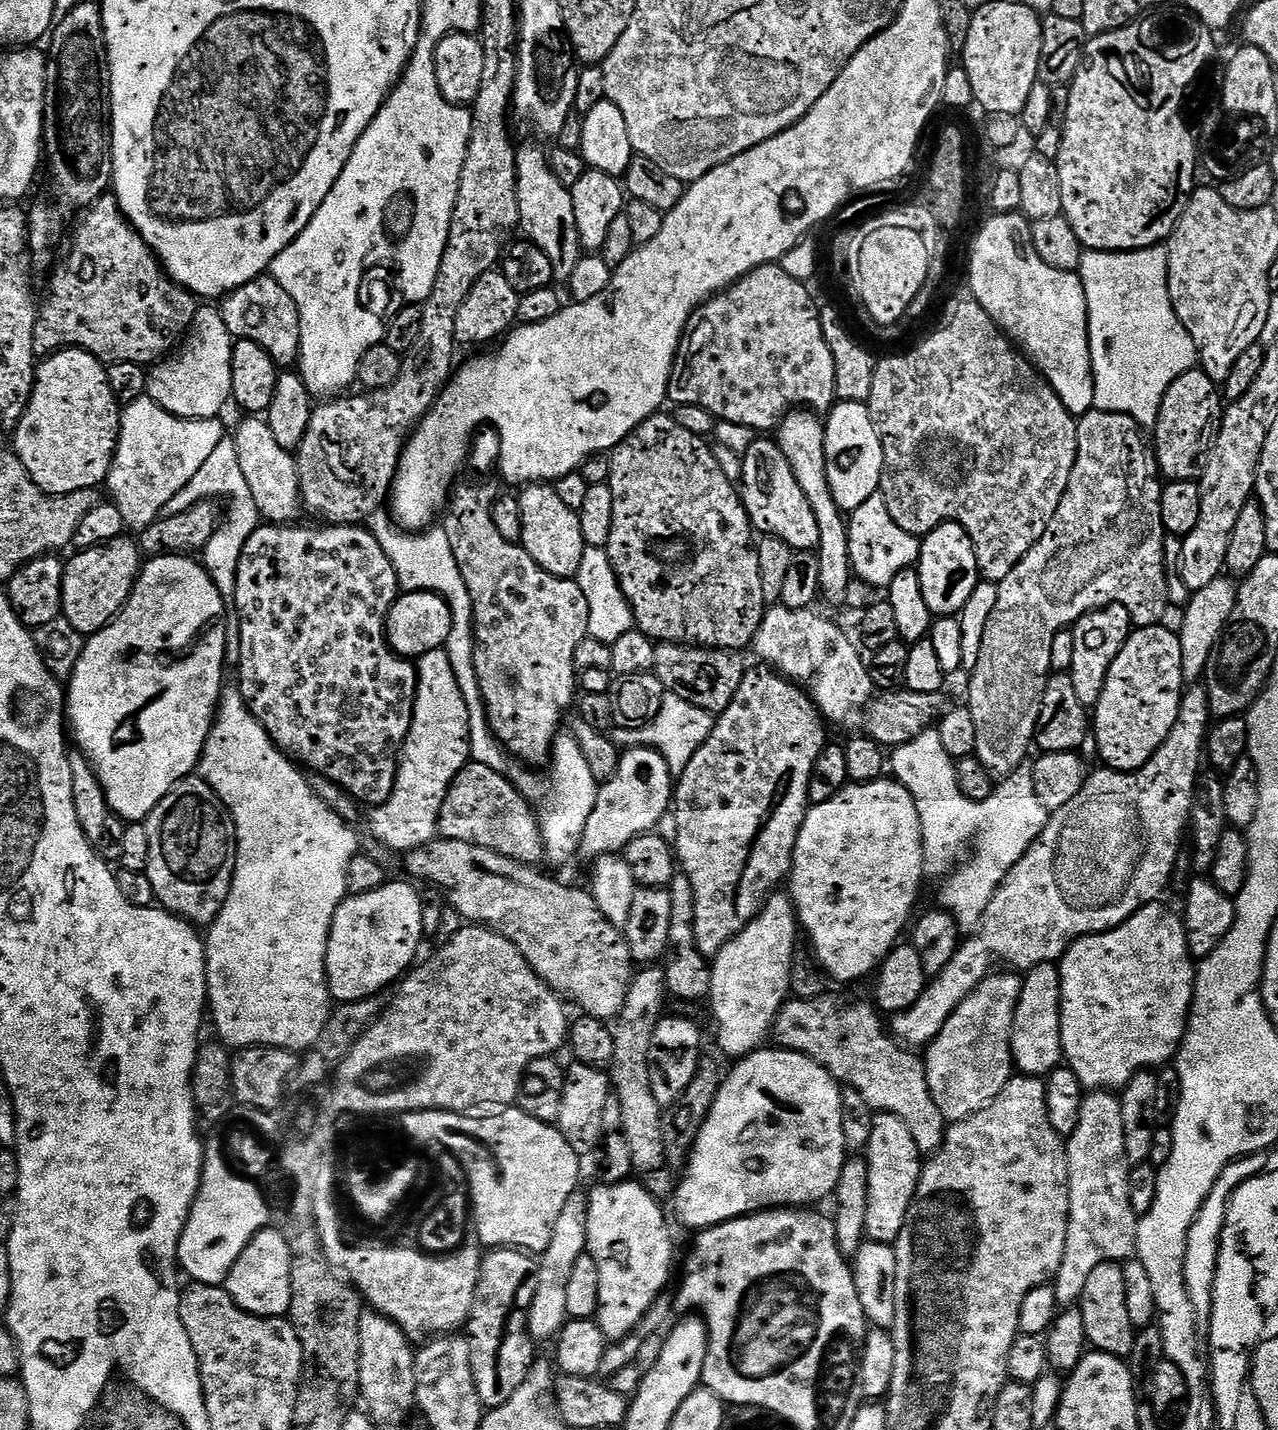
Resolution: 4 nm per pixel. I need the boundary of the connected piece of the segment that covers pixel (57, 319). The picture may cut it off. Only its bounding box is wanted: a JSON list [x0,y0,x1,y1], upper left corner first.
[34,195,198,366]

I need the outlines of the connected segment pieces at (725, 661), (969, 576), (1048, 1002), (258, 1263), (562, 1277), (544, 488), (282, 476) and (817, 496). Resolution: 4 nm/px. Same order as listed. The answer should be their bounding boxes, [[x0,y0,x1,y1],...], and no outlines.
[[655,643,746,714],[918,523,982,618],[1012,963,1064,1077],[226,1226,292,1317],[528,1191,588,1341],[518,483,586,578],[234,418,302,525],[778,410,854,604]]

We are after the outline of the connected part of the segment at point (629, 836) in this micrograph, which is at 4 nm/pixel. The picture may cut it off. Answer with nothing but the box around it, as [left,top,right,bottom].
[580,748,674,858]

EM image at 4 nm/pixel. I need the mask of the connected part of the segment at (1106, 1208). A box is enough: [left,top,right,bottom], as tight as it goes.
[1054,1090,1138,1306]

